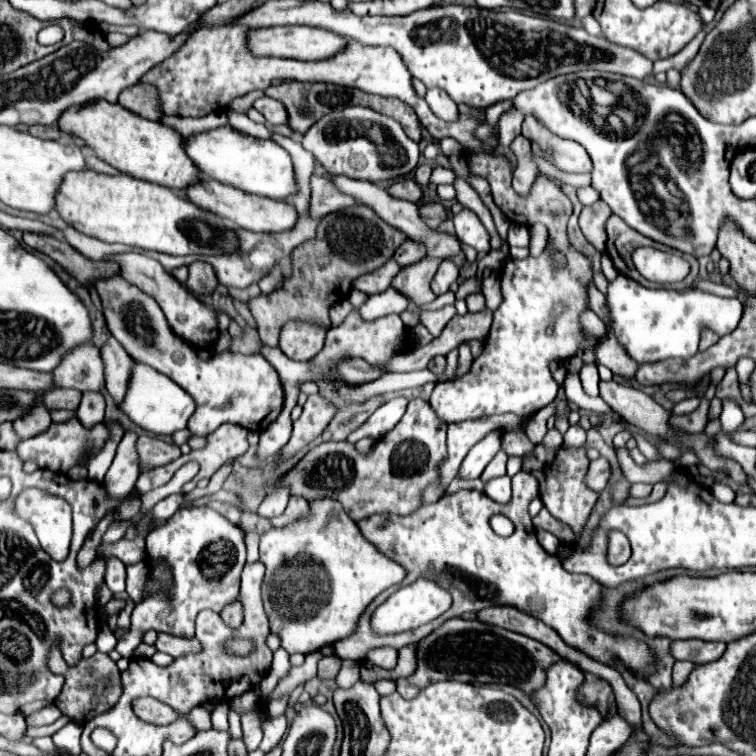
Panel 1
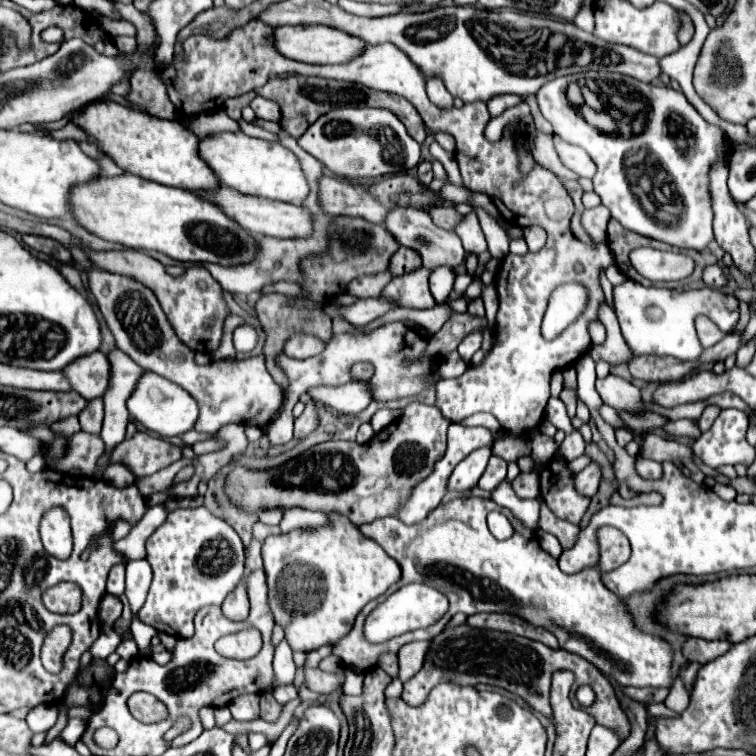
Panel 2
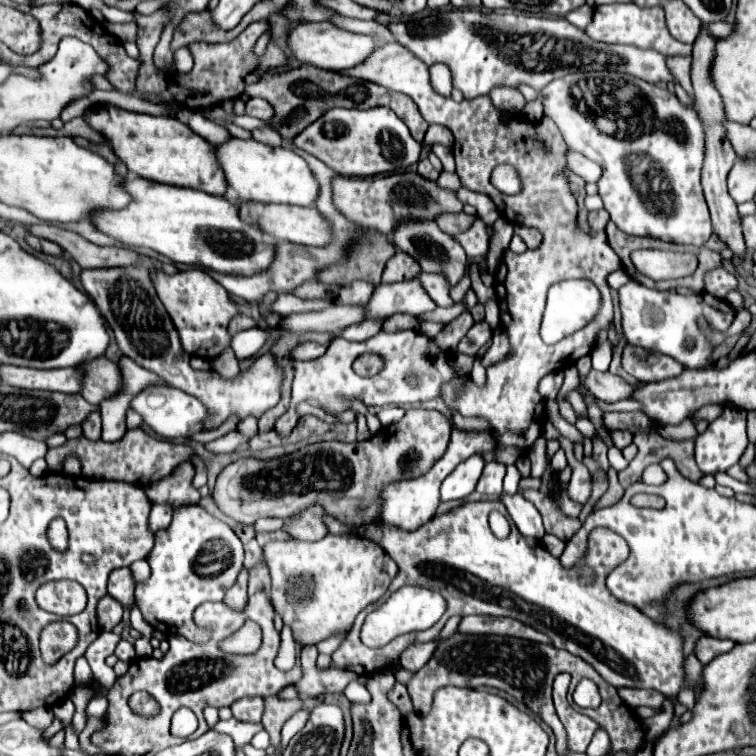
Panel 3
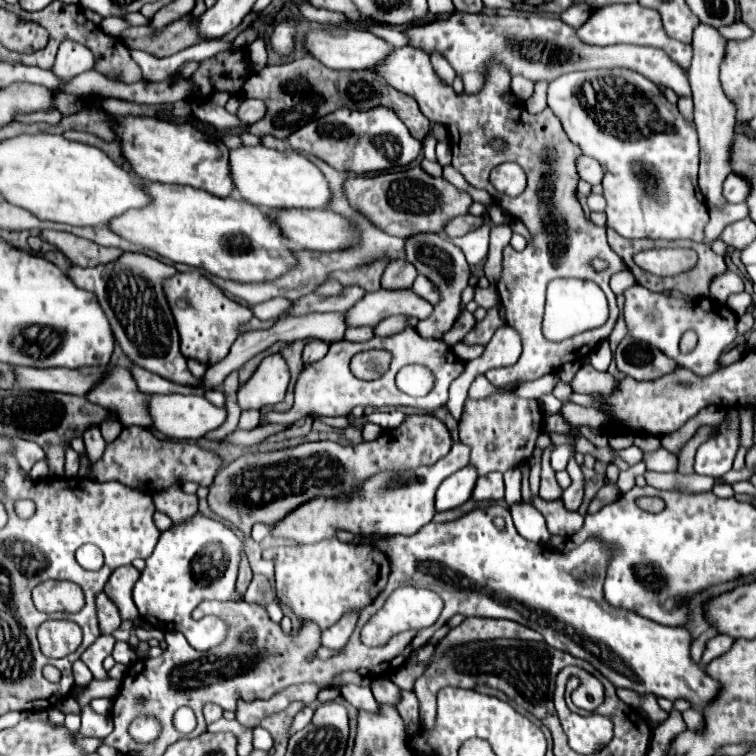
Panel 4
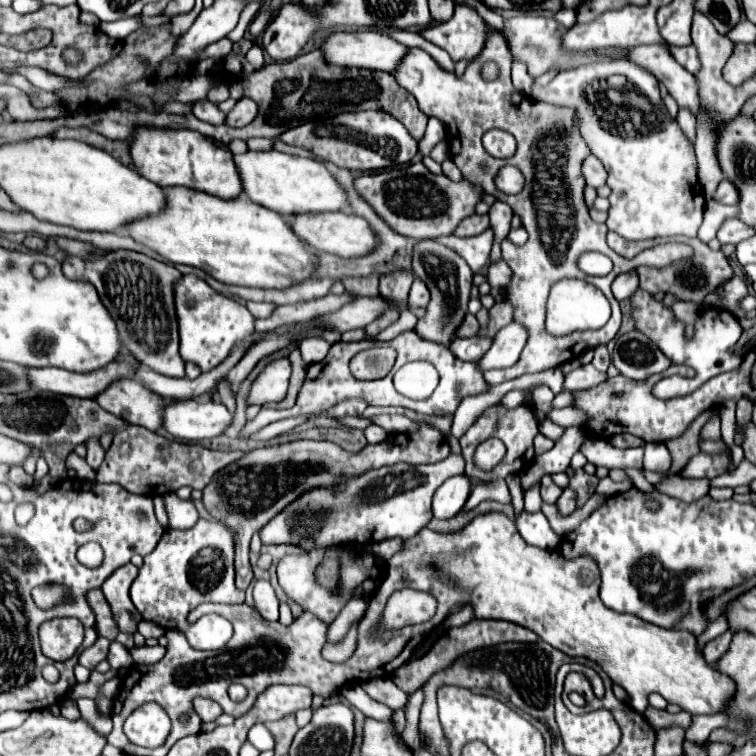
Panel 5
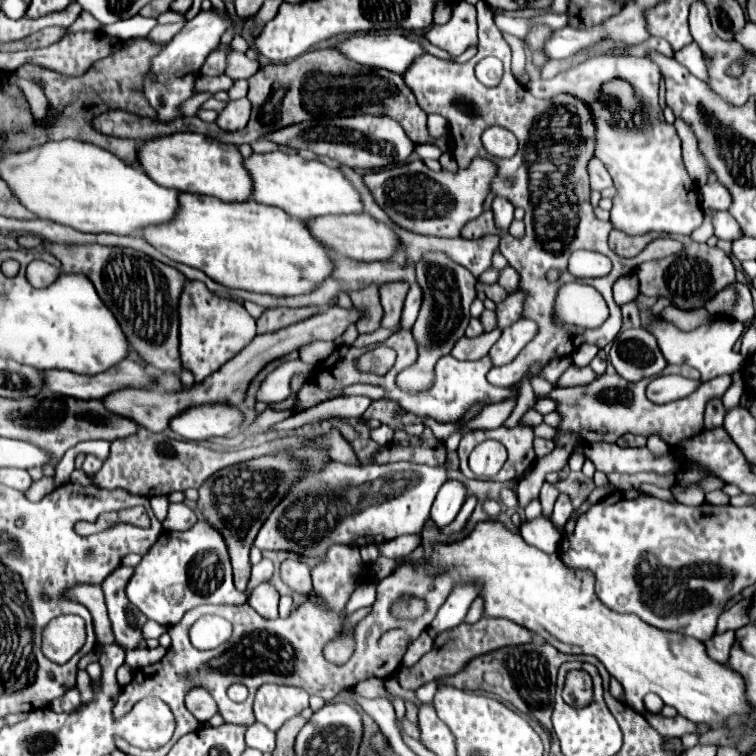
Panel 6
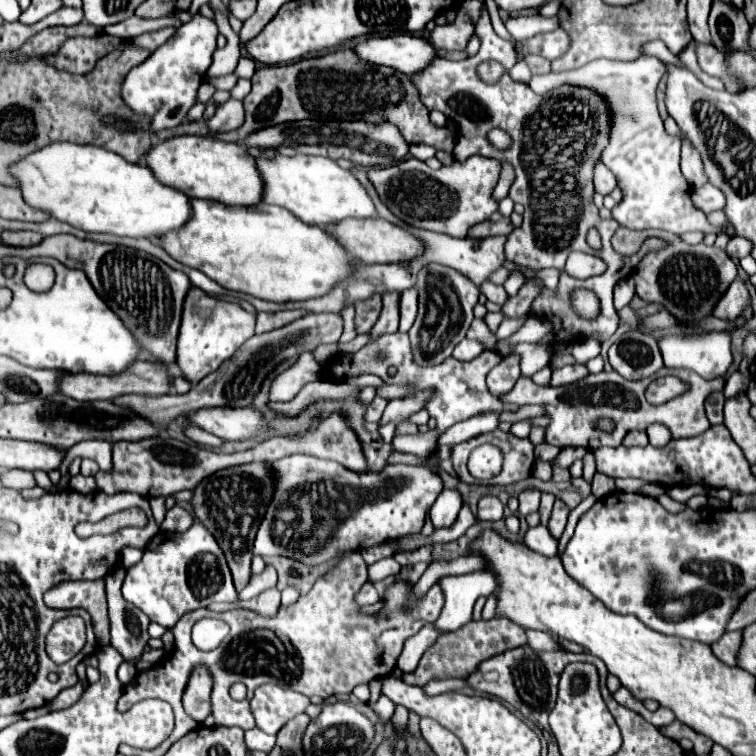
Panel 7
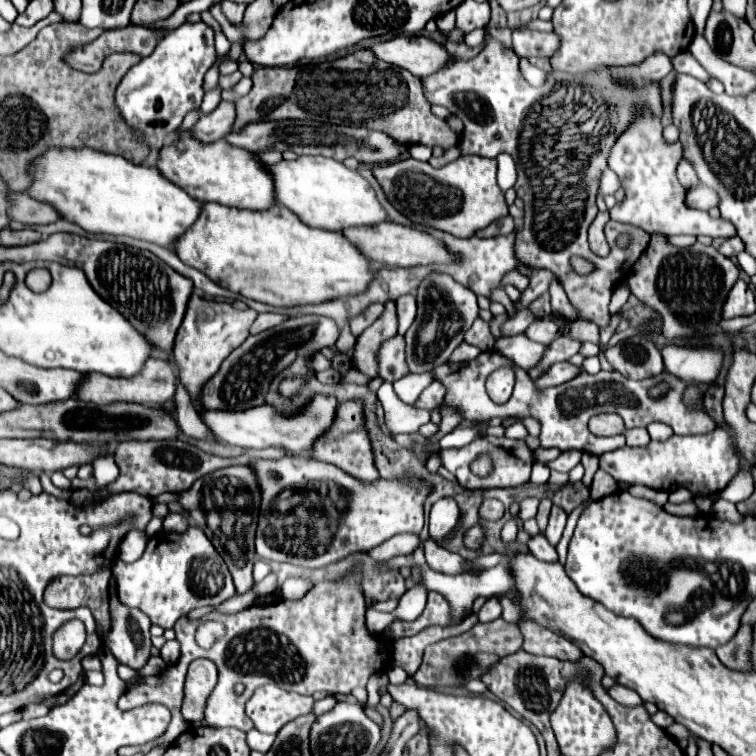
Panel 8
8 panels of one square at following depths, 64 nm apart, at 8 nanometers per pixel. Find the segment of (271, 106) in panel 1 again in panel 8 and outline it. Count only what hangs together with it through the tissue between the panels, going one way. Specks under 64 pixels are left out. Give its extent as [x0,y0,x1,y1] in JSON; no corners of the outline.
[192,102,236,142]

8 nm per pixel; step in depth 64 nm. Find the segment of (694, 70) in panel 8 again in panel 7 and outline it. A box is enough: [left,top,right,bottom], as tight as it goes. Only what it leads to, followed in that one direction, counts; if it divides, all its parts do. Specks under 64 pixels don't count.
[642,40,682,66]

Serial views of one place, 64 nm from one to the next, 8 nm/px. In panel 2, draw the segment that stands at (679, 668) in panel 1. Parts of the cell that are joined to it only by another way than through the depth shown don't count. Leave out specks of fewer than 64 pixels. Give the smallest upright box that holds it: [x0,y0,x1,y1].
[664,676,688,712]

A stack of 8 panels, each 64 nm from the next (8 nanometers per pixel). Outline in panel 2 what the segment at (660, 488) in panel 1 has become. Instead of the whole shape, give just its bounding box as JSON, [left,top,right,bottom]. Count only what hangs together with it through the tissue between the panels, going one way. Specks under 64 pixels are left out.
[624,492,662,506]

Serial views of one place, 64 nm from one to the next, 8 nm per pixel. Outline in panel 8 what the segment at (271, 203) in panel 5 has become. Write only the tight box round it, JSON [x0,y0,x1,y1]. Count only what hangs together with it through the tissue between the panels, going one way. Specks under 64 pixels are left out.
[266,156,388,230]

